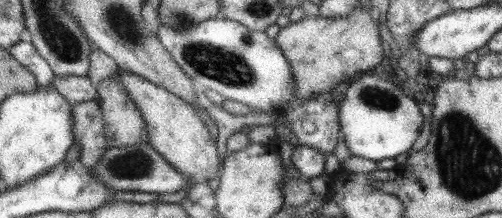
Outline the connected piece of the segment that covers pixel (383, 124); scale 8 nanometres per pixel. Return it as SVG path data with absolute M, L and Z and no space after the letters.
M364 74L357 80L352 80L337 107L337 120L344 149L353 156L376 161L410 152L423 124L418 103L378 75Z

